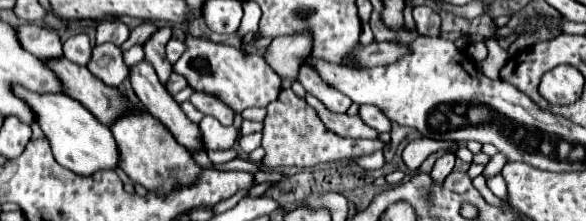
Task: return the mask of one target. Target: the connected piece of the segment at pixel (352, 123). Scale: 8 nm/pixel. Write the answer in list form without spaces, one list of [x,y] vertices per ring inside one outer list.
[[[305,93],[305,101],[319,113],[321,121],[339,137],[353,137],[353,139],[377,139],[379,133],[375,129],[369,129],[369,125],[361,123],[359,113],[357,115],[347,115],[347,113],[333,113],[317,101],[317,97],[309,97]]]

